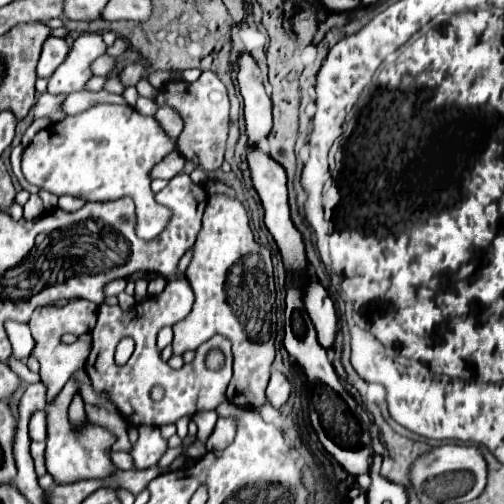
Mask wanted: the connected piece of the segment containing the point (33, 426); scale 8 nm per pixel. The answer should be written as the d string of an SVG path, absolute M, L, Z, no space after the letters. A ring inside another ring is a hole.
M39 410L30 418L30 438L32 440L44 440L47 435L46 412Z

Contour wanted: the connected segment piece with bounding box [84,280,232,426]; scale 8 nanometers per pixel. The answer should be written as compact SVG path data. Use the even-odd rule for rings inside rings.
M186 280L168 282L160 294L142 300L132 310L122 310L120 306L106 306L106 304L102 304L98 310L98 322L90 332L92 352L84 370L90 376L94 390L106 392L110 396L110 402L118 408L118 412L130 426L174 424L182 416L192 416L200 410L214 410L218 404L226 400L226 388L232 378L232 352L230 352L230 340L226 340L224 336L214 336L208 342L204 342L196 350L194 362L186 364L182 370L170 368L160 358L160 352L156 348L156 334L162 326L178 322L178 302L194 302L194 292ZM126 336L134 338L136 348L124 366L116 366L114 350L116 344ZM212 350L220 350L224 354L224 366L220 370L210 370L206 366L206 356ZM154 386L162 386L166 398L158 402L152 400L150 390Z

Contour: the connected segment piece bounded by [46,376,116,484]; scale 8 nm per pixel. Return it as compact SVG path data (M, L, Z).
M72 376L56 400L48 406L48 446L46 446L46 468L54 476L56 484L70 484L84 478L106 478L116 472L114 464L110 462L110 446L114 444L116 436L96 424L86 424L84 430L76 432L68 422L68 406L78 394L80 383Z

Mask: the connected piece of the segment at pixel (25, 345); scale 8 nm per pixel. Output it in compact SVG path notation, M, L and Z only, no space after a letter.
M6 322L6 332L12 342L12 349L17 360L22 360L22 352L30 354L34 350L34 338L32 338L30 328L26 324Z

